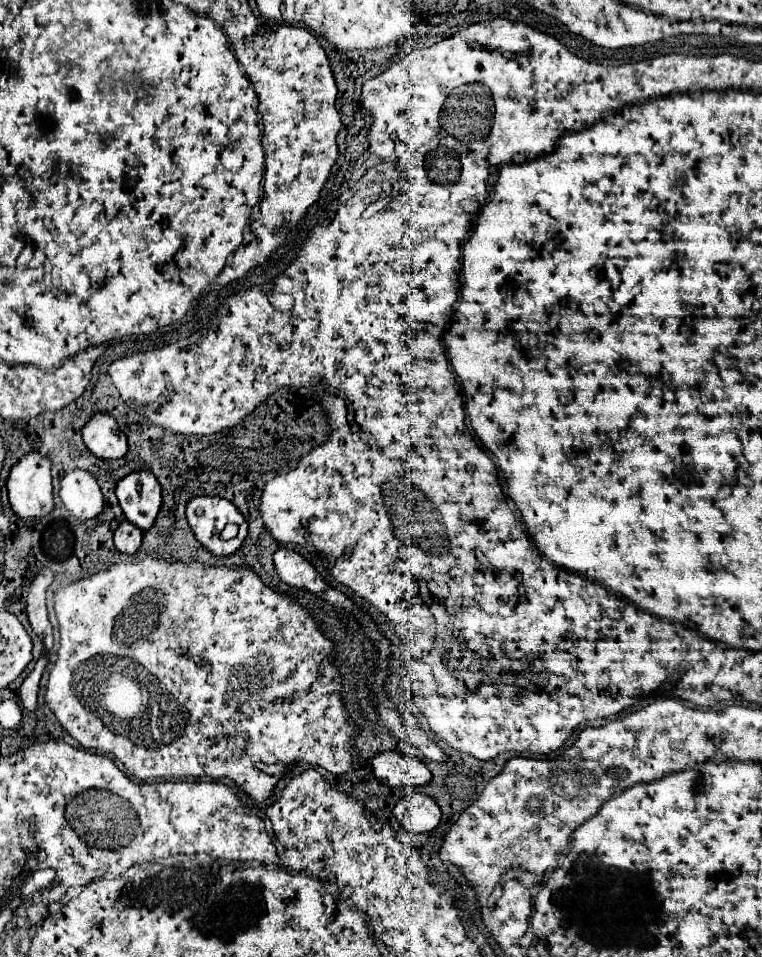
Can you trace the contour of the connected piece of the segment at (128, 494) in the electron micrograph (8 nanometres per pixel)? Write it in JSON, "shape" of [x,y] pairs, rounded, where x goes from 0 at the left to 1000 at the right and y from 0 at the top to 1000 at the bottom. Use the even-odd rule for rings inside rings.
{"shape":[[[180,492],[161,498],[151,517],[167,544],[180,549],[185,555],[196,555],[211,532],[211,509],[206,501],[193,492]]]}

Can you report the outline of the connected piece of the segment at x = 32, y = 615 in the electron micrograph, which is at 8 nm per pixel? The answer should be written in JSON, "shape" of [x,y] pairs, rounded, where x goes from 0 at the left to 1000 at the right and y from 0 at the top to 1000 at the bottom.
{"shape":[[[59,595],[56,599],[51,599],[38,615],[38,624],[35,624],[35,643],[38,643],[38,651],[43,655],[43,659],[51,664],[51,668],[59,674],[59,680],[64,680],[70,676],[70,653],[62,647],[62,634],[59,634],[59,622],[62,615],[70,607],[70,599],[64,595]]]}

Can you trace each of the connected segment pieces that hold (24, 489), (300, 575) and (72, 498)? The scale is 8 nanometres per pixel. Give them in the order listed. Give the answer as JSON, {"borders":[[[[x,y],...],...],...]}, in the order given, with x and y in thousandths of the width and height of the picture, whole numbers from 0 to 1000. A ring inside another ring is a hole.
{"borders":[[[[54,473],[25,480],[9,501],[12,526],[25,542],[54,542],[70,534],[67,484]]],[[[366,574],[358,582],[361,597],[366,605],[382,613],[411,618],[416,624],[424,624],[429,618],[429,609],[421,605],[421,601],[411,595],[406,586],[400,586],[395,580],[379,574]]],[[[93,492],[80,501],[77,519],[88,534],[106,542],[125,542],[135,532],[135,517],[117,492]]]]}

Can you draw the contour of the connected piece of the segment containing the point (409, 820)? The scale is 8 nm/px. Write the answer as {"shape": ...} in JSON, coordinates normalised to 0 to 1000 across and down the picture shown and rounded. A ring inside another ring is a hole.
{"shape":[[[539,829],[518,841],[516,852],[537,870],[563,870],[576,862],[579,845],[566,833],[555,829]]]}

